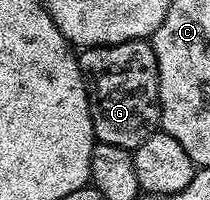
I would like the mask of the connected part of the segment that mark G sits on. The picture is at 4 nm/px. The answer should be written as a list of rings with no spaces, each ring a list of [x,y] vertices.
[[[131,40],[86,48],[79,57],[97,141],[129,150],[142,146],[142,142],[160,128],[158,58],[151,43],[148,40]]]

